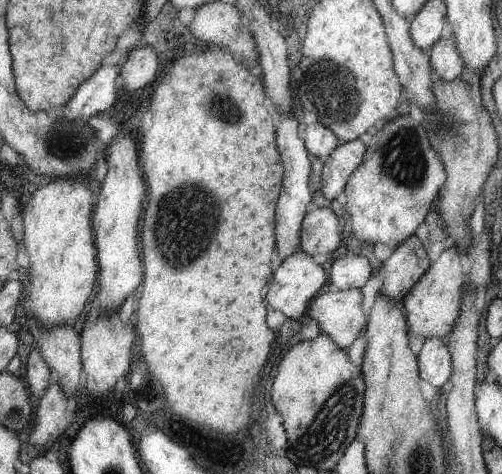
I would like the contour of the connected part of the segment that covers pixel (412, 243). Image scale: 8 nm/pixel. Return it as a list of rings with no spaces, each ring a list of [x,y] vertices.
[[[418,234],[398,245],[381,267],[384,270],[384,280],[380,286],[380,294],[400,302],[419,282],[420,276],[430,269],[430,260],[426,250],[422,248]]]

